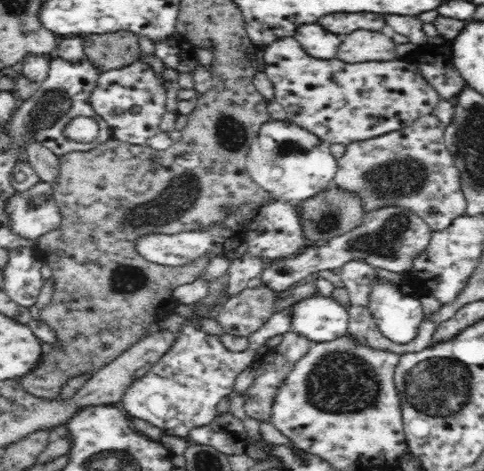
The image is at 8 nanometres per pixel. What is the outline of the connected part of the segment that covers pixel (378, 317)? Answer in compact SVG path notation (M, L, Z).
M378 281L371 286L369 309L378 330L398 344L414 340L425 318L418 297L388 281Z

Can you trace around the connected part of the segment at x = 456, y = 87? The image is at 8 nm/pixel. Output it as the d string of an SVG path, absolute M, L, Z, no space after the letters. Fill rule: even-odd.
M423 44L417 45L415 50L402 59L417 66L418 72L436 89L441 100L454 101L467 82L454 68L450 56L450 44L439 47Z

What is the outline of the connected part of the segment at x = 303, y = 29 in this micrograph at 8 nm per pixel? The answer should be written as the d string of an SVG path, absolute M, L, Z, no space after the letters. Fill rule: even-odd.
M318 24L298 26L294 36L306 54L319 59L331 59L336 56L340 40L336 34L330 34Z

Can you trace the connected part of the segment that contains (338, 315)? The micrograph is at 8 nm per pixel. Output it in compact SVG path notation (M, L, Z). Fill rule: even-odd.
M314 296L296 302L292 307L290 331L306 338L308 343L330 342L347 335L349 314L331 296Z

